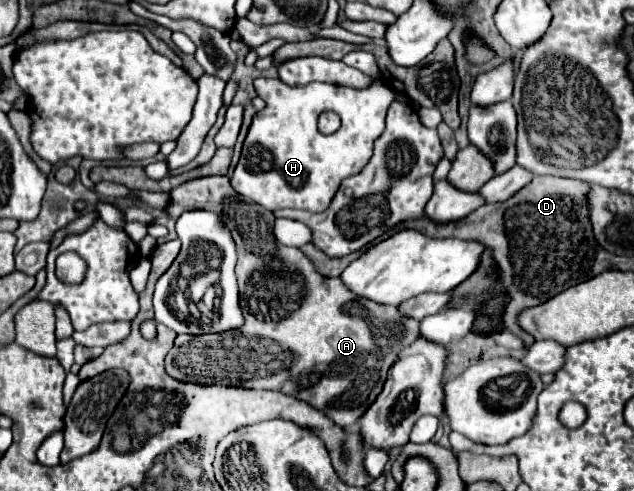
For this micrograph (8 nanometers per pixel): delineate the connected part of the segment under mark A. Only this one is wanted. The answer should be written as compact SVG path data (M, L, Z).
M228 176L204 178L204 210L220 210L222 220L234 236L238 250L236 276L240 302L246 304L246 322L240 328L222 334L176 336L176 342L168 352L168 374L178 382L202 386L220 384L252 390L276 390L306 402L314 410L322 410L336 426L352 426L380 394L386 372L394 364L398 352L416 340L418 320L398 318L398 310L394 306L382 306L354 296L340 278L322 278L298 248L288 248L274 238L274 214L236 194Z

